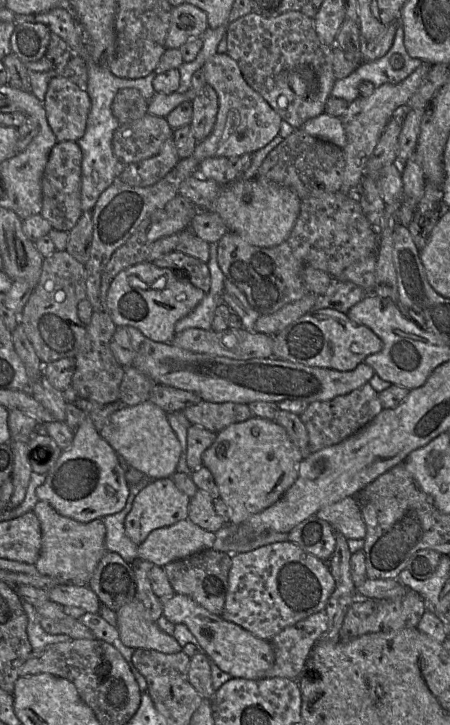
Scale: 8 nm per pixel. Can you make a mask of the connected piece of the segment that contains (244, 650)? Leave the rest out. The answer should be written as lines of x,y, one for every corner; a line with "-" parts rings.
175,593
173,597
160,597
163,616
173,624
184,624
204,649
205,653
224,672
235,678
262,679
275,662
270,641
253,635
241,626
215,615
197,604
190,597

